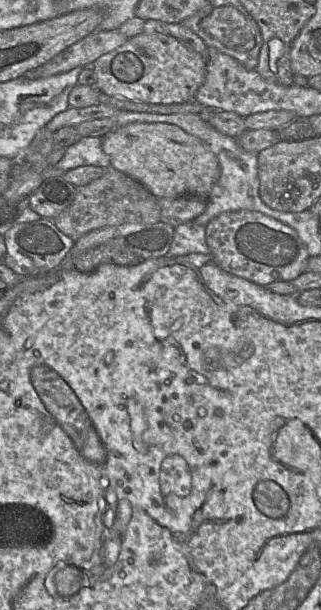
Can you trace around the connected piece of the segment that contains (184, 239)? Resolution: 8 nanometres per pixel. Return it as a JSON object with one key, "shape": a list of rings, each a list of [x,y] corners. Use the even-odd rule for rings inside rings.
{"shape":[[[193,221],[176,226],[172,244],[165,256],[177,257],[191,253],[210,254],[205,234],[206,226],[195,224]]]}

